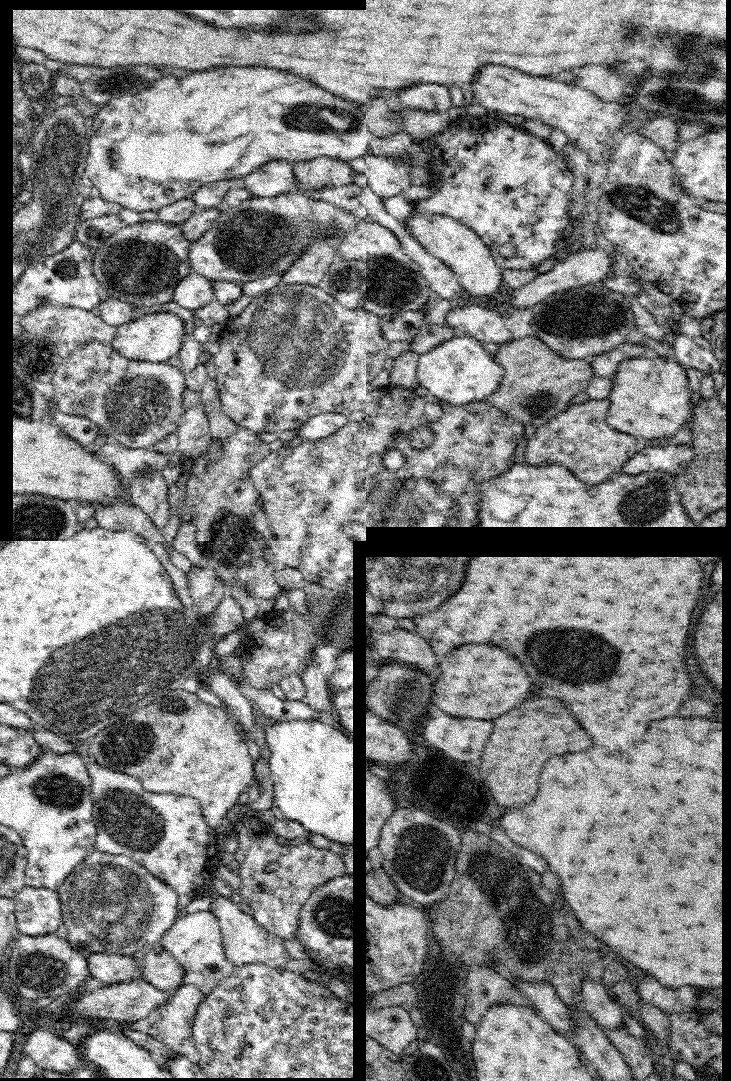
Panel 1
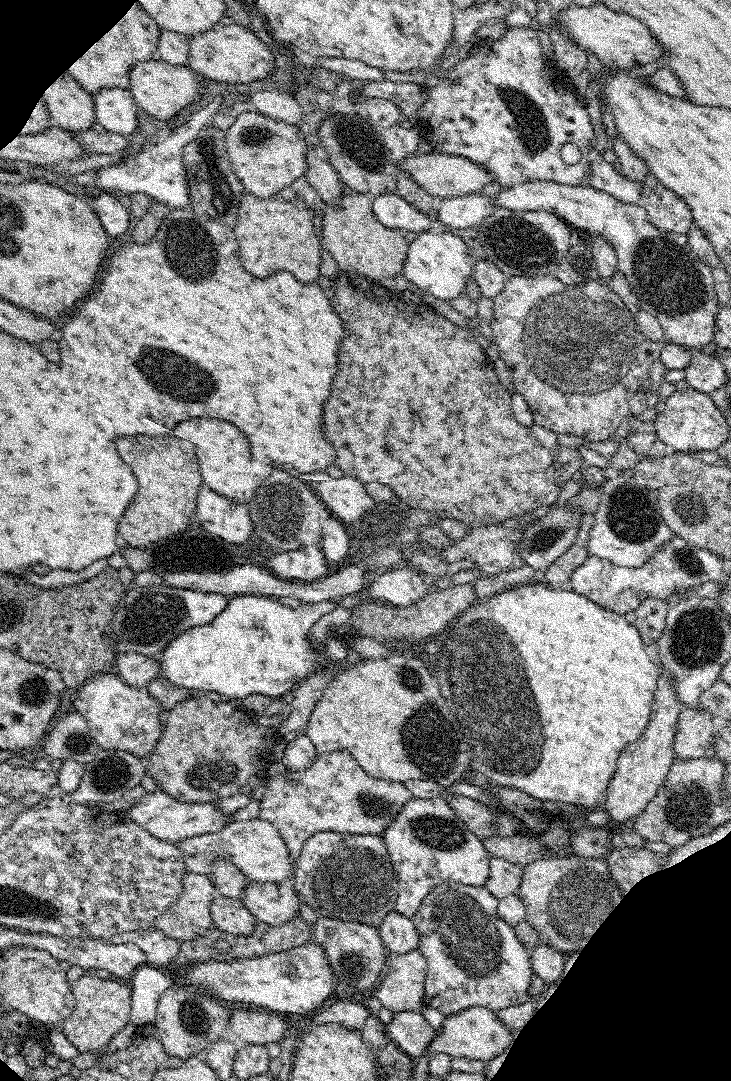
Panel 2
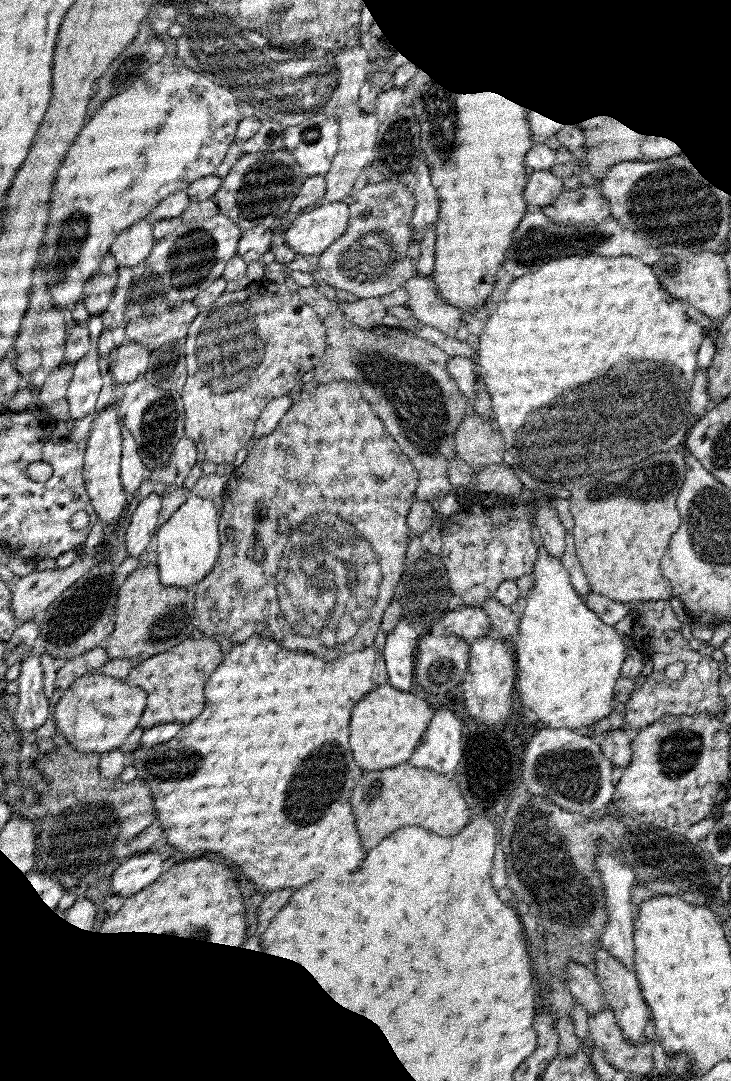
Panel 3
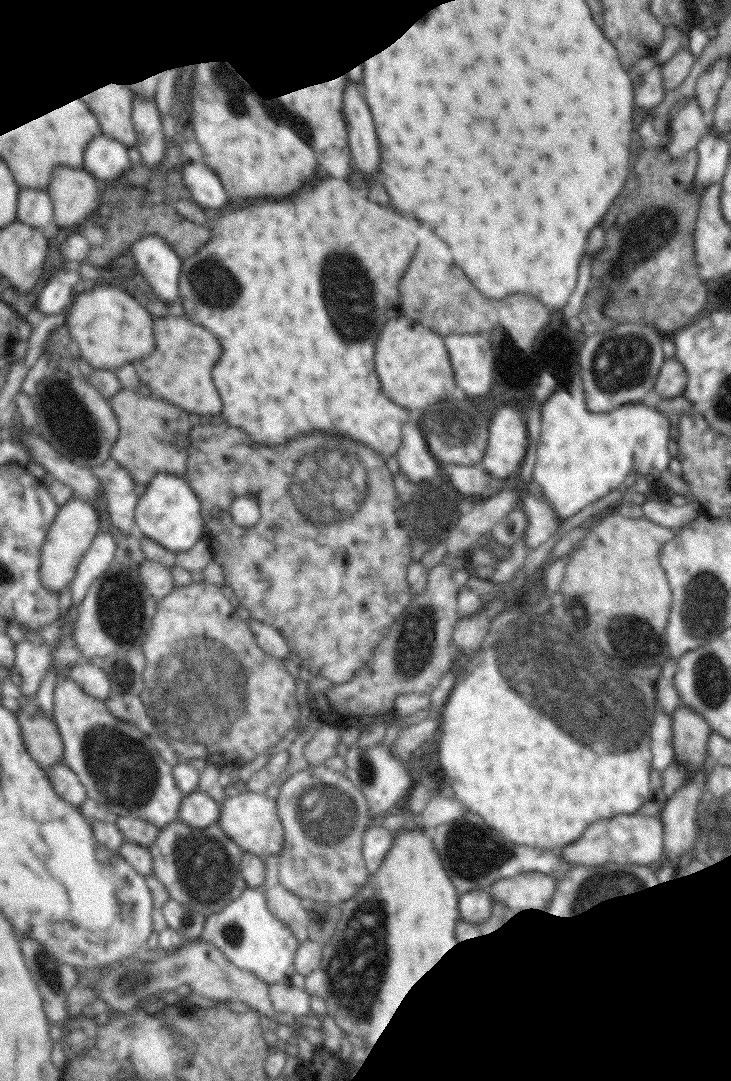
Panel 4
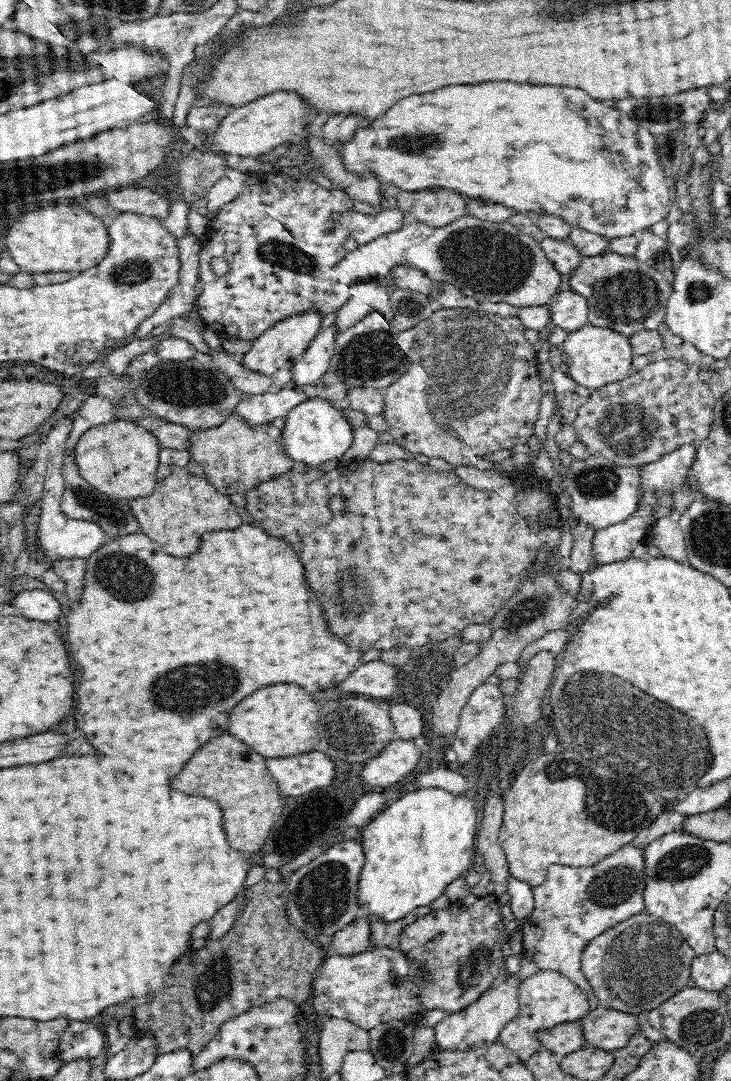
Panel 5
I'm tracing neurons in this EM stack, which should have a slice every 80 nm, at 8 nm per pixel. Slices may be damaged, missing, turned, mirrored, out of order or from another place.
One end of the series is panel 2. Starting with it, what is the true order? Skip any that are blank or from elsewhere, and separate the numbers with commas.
2, 5, 4, 1, 3

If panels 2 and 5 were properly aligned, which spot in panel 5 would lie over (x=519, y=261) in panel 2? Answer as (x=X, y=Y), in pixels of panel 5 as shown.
(x=386, y=372)

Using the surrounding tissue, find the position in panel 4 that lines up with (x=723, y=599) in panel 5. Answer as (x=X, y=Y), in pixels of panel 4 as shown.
(x=524, y=835)

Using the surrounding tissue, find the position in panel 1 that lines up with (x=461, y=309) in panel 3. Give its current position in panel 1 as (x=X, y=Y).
(x=134, y=506)

